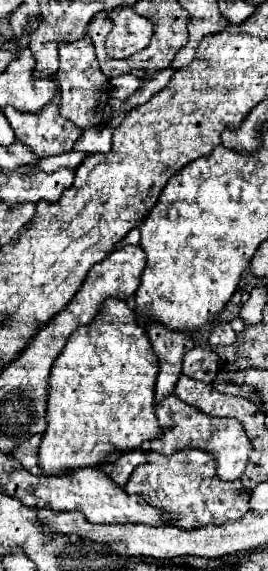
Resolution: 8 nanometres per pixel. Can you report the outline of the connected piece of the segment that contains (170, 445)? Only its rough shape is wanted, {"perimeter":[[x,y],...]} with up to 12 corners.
{"perimeter":[[176,394],[156,406],[152,452],[202,448],[238,480],[252,444],[234,418],[208,418]]}

